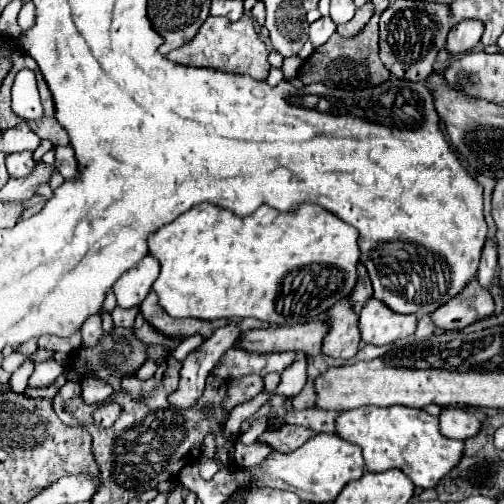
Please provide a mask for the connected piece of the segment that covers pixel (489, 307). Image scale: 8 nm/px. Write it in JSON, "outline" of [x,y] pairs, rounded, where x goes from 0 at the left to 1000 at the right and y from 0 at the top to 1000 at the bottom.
{"outline":[[[946,556],[923,567],[923,575],[895,599],[875,607],[855,623],[855,635],[875,655],[915,655],[931,643],[978,627],[982,599],[970,579],[962,579]]]}

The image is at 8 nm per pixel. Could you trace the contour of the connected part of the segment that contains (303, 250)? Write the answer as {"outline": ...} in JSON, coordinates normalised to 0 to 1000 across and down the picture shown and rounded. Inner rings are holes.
{"outline":[[[403,401],[395,409],[383,409],[379,417],[371,417],[367,425],[359,425],[355,433],[323,452],[315,452],[308,464],[300,464],[294,472],[296,502],[308,508],[317,520],[317,542],[306,560],[302,573],[310,579],[317,607],[327,611],[327,619],[335,627],[347,631],[399,631],[399,635],[431,635],[431,631],[514,631],[526,635],[534,643],[550,643],[550,647],[585,647],[585,643],[605,643],[605,639],[621,639],[625,631],[645,627],[649,615],[657,615],[657,607],[665,607],[665,599],[696,587],[704,563],[708,563],[708,524],[716,512],[716,496],[708,484],[712,460],[685,444],[681,437],[673,437],[665,425],[657,425],[653,417],[641,417],[629,405],[593,405],[589,417],[573,417],[573,421],[554,421],[542,417],[534,409],[518,409],[506,425],[490,429],[490,433],[474,433],[470,425],[458,425],[454,417],[442,417],[435,409],[419,409],[415,401]]]}

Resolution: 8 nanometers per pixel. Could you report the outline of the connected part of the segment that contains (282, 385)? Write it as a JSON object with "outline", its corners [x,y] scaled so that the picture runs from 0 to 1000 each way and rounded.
{"outline":[[[589,710],[569,734],[558,738],[558,758],[554,758],[546,782],[581,790],[597,778],[597,770],[605,766],[605,754],[609,754],[609,714]]]}

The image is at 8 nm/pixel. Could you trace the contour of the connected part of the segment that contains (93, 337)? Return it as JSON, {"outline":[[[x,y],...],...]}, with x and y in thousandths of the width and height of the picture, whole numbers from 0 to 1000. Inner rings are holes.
{"outline":[[[188,623],[181,631],[173,631],[173,639],[165,639],[165,687],[188,687],[196,679],[196,671],[204,667],[204,651],[200,651],[200,627]]]}

